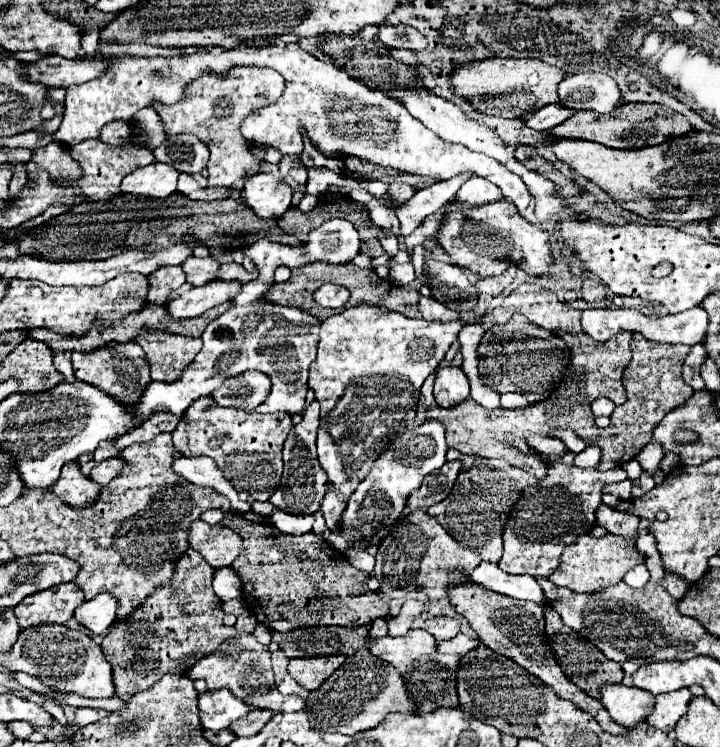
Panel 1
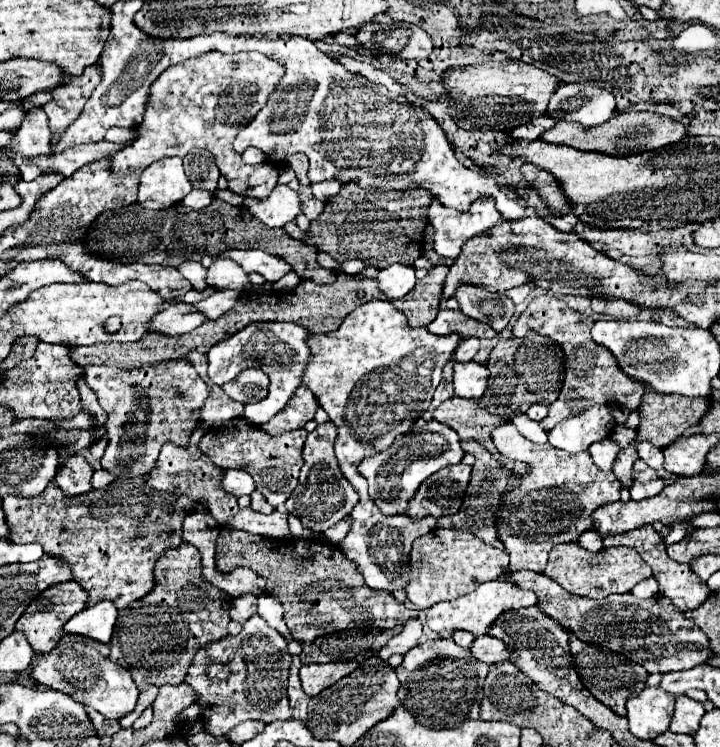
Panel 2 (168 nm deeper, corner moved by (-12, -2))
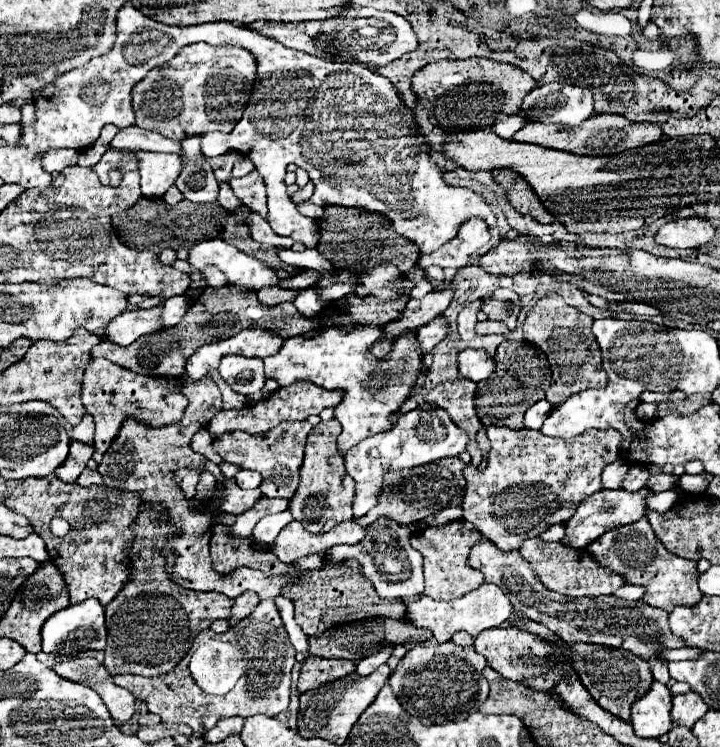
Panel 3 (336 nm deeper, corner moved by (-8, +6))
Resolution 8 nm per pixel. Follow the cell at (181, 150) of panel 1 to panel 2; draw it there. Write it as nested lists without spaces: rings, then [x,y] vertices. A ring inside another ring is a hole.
[[[192,149],[184,157],[184,171],[194,187],[200,187],[206,191],[216,191],[220,171],[218,171],[216,159],[206,149]]]

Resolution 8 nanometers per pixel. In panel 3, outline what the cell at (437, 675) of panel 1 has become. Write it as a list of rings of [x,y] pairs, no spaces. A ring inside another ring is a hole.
[[[434,639],[414,645],[406,657],[398,663],[390,675],[390,685],[400,705],[418,721],[448,723],[462,721],[476,713],[478,707],[488,699],[488,681],[482,671],[486,659],[474,651],[474,647],[458,647],[452,641],[436,643]]]

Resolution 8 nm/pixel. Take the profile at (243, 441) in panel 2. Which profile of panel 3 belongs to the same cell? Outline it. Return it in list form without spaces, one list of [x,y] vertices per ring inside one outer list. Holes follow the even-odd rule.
[[[284,421],[278,427],[262,433],[248,435],[242,431],[226,433],[214,441],[214,451],[228,463],[234,463],[242,469],[254,469],[262,475],[262,493],[266,497],[284,497],[292,499],[300,483],[300,467],[304,457],[306,437],[310,435],[312,425],[308,421]]]

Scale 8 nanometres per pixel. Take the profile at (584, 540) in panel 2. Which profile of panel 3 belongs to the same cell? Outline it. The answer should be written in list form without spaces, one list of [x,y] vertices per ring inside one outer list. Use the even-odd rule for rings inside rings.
[[[552,525],[552,529],[546,529],[542,535],[540,535],[540,539],[542,541],[560,541],[564,537],[564,525]]]

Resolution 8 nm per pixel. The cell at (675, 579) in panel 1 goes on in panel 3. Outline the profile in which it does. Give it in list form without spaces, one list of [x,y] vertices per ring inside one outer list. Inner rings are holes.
[[[642,517],[636,523],[606,531],[602,537],[598,537],[594,543],[588,545],[588,553],[602,567],[612,569],[614,573],[620,573],[626,585],[642,585],[646,589],[642,601],[652,607],[660,607],[666,613],[670,613],[678,605],[694,607],[702,599],[702,593],[698,589],[696,561],[680,559],[678,555],[668,553],[668,549],[656,539],[648,523],[648,517]]]

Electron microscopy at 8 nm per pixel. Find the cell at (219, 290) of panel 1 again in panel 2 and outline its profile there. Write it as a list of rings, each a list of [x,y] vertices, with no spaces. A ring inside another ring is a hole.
[[[172,303],[158,315],[154,315],[150,331],[164,335],[184,335],[200,327],[208,317],[202,311],[194,311],[192,303]]]

